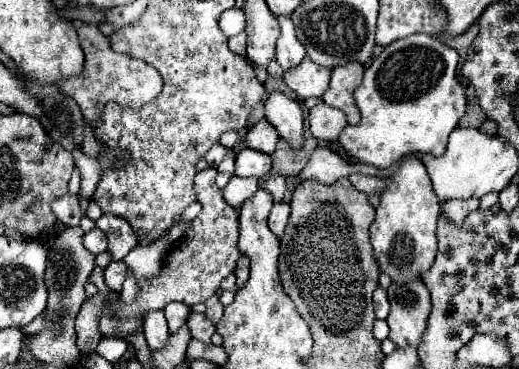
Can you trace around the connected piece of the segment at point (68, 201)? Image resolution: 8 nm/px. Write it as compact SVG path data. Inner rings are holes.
M64 194L64 196L56 198L52 202L52 212L54 212L56 220L64 226L78 226L80 218L82 218L78 196L72 196L72 194Z

